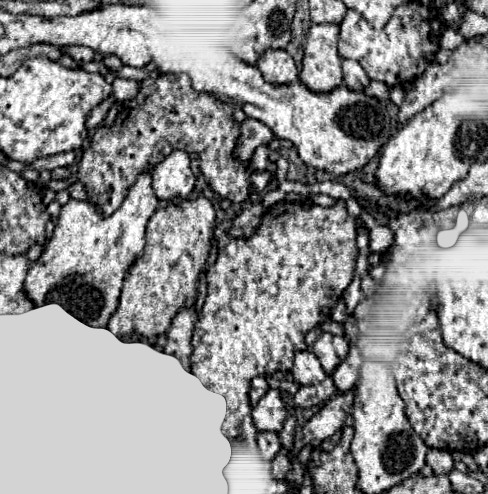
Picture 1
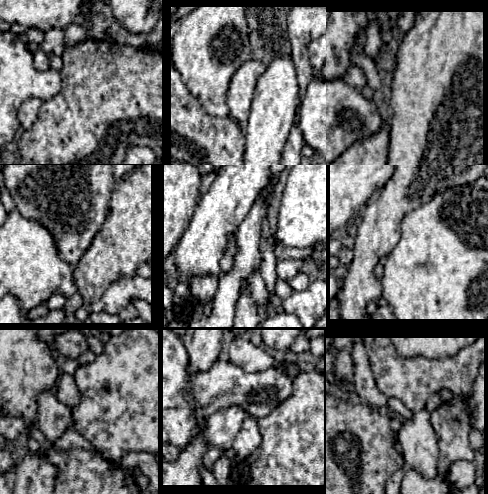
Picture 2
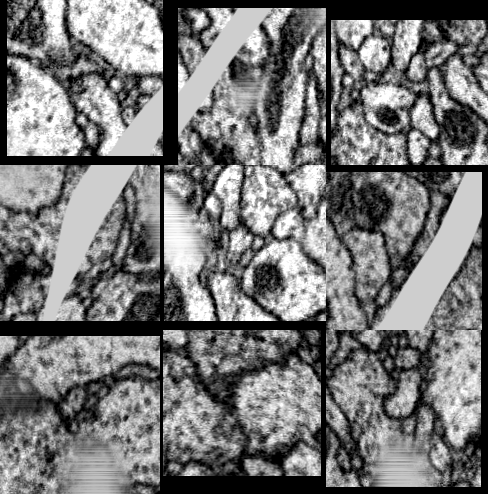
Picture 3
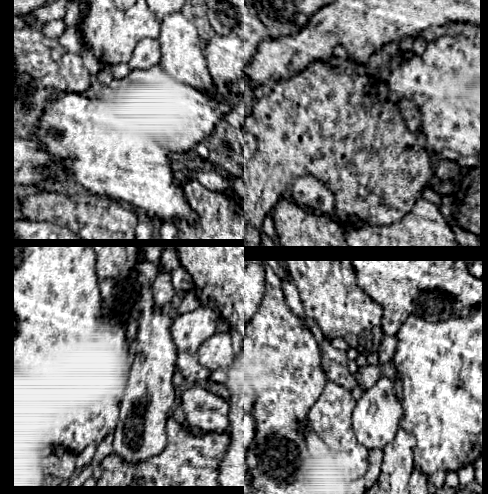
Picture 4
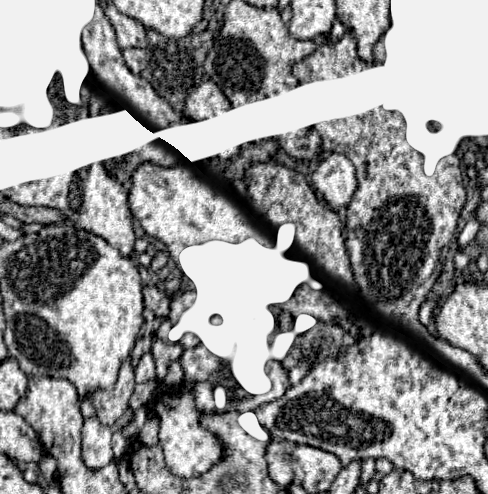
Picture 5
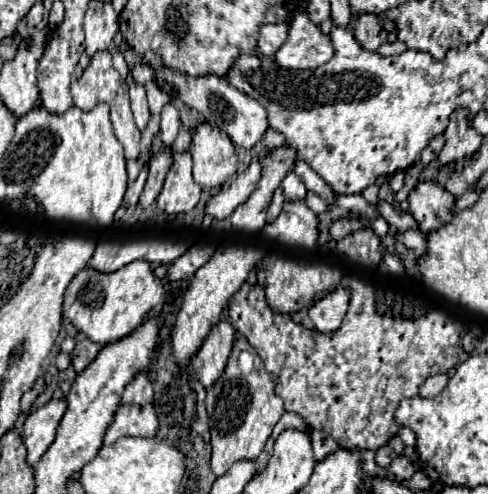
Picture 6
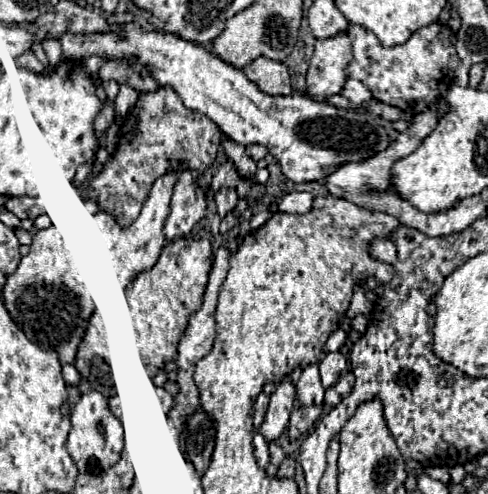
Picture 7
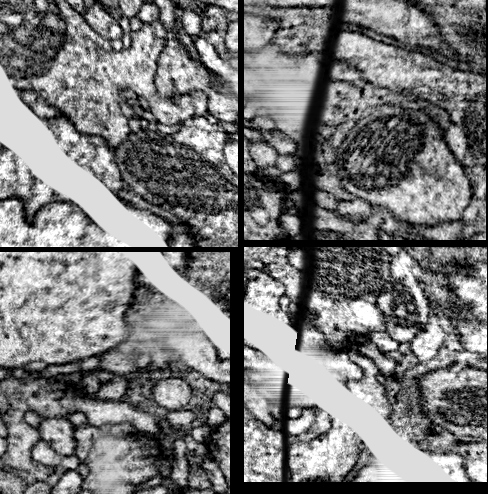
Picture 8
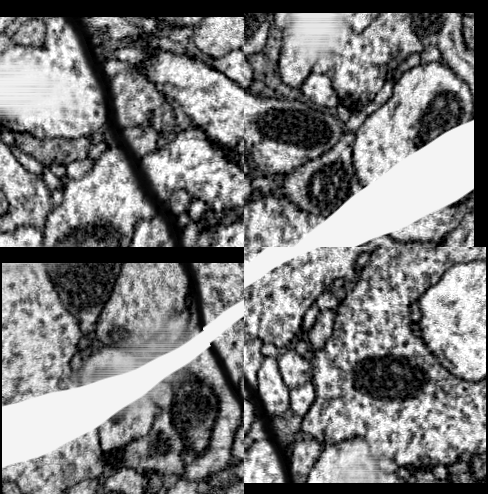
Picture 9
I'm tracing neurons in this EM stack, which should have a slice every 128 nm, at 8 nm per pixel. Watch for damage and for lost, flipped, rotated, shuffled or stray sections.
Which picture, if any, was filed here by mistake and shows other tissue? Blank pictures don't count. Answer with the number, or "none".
8

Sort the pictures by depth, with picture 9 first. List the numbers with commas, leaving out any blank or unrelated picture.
9, 7, 1, 4, 3, 2, 6, 5

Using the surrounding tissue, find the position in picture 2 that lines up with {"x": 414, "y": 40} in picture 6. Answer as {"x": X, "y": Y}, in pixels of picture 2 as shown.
{"x": 116, "y": 470}

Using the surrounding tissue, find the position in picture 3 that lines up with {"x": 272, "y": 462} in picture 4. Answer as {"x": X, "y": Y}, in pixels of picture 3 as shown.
{"x": 451, "y": 130}

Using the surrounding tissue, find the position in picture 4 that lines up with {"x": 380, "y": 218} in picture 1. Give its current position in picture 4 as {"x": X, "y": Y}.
{"x": 151, "y": 196}

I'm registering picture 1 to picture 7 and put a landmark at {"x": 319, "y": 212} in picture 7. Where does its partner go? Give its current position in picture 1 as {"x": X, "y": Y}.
{"x": 334, "y": 204}

